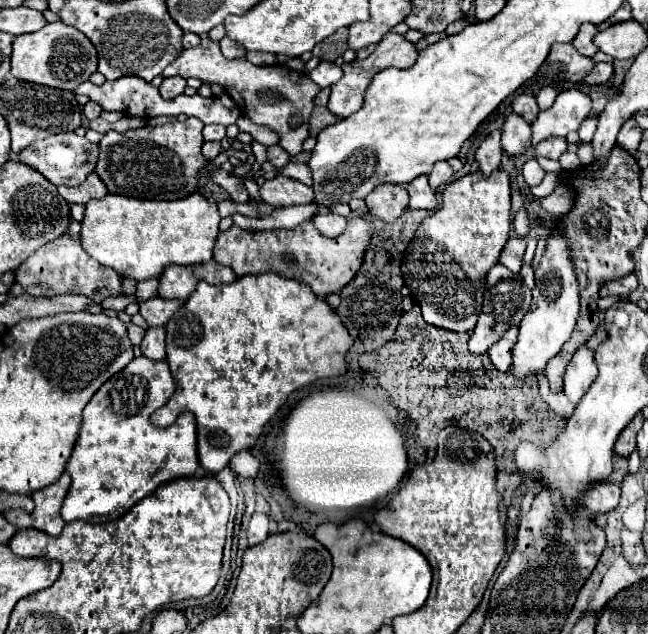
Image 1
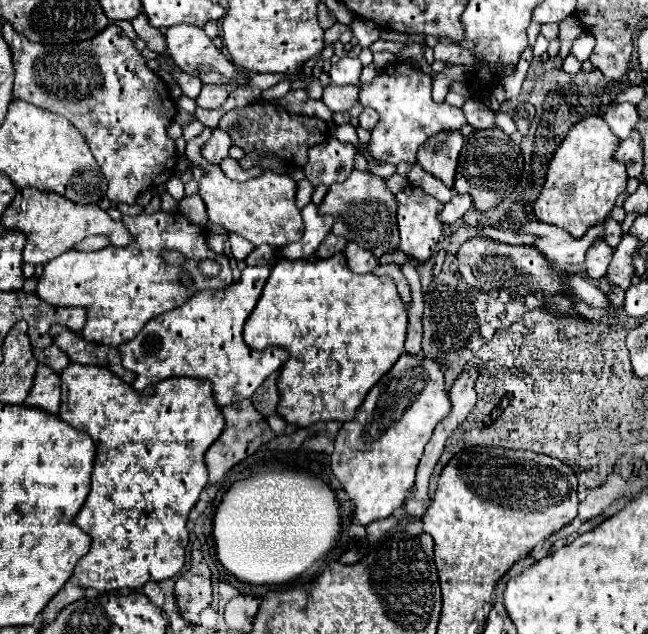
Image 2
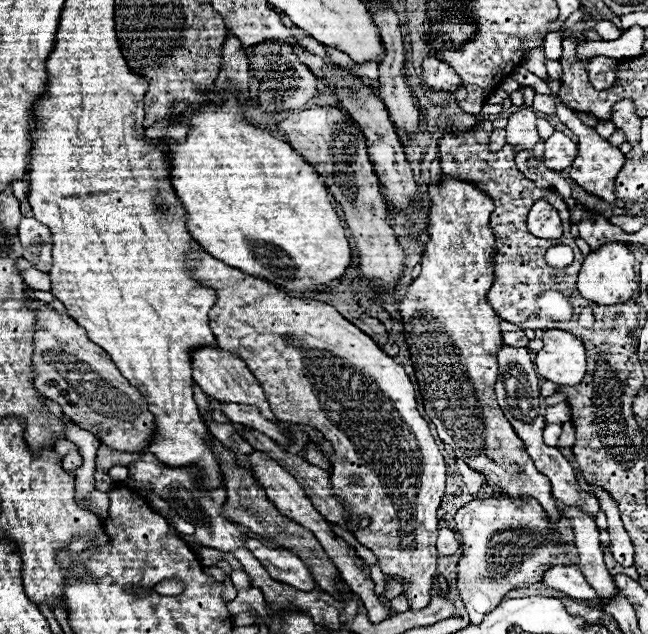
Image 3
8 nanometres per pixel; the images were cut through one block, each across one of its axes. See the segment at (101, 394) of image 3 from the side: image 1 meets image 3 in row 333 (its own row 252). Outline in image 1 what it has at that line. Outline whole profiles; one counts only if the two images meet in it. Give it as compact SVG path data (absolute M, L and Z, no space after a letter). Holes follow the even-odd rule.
M66 234L36 250L24 264L20 264L20 268L16 268L14 278L30 296L80 294L100 304L108 296L120 294L120 276L112 268L104 268L102 264L96 264L96 260L92 260L84 252L80 240L70 238Z

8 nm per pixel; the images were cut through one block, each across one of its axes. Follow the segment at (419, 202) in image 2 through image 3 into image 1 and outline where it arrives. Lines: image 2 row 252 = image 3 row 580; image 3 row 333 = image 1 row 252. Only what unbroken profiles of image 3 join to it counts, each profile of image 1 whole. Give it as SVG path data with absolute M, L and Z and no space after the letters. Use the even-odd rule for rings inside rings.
M350 218L348 228L336 236L322 236L312 222L302 222L292 230L266 230L266 232L244 232L238 226L230 226L222 232L214 244L214 262L230 266L236 276L278 272L280 276L306 282L312 292L320 298L338 292L348 284L362 264L366 246L370 244L372 228L362 218Z

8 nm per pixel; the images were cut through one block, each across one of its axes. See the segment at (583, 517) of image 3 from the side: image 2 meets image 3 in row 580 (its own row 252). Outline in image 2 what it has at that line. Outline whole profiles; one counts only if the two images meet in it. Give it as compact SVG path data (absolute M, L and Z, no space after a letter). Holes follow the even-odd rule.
M598 240L588 250L588 256L586 256L586 274L590 278L594 278L594 280L604 278L606 270L608 270L608 264L612 260L612 254L614 254L614 250L604 240Z

